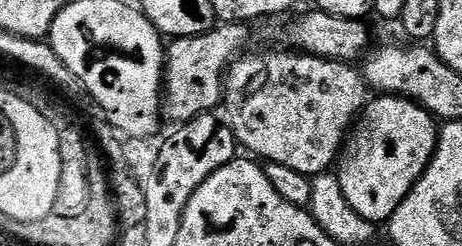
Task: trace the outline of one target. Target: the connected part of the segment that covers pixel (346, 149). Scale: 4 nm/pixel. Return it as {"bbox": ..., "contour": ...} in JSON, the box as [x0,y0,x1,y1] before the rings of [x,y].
{"bbox":[336,93,440,225],"contour":[[[382,93],[374,98],[367,102],[362,114],[358,116],[340,152],[336,174],[348,205],[352,205],[357,215],[378,225],[381,224],[381,219],[382,222],[389,221],[394,216],[396,209],[406,200],[410,190],[417,185],[418,178],[426,171],[434,156],[434,150],[438,148],[440,127],[435,116],[410,99],[389,93]]]}

